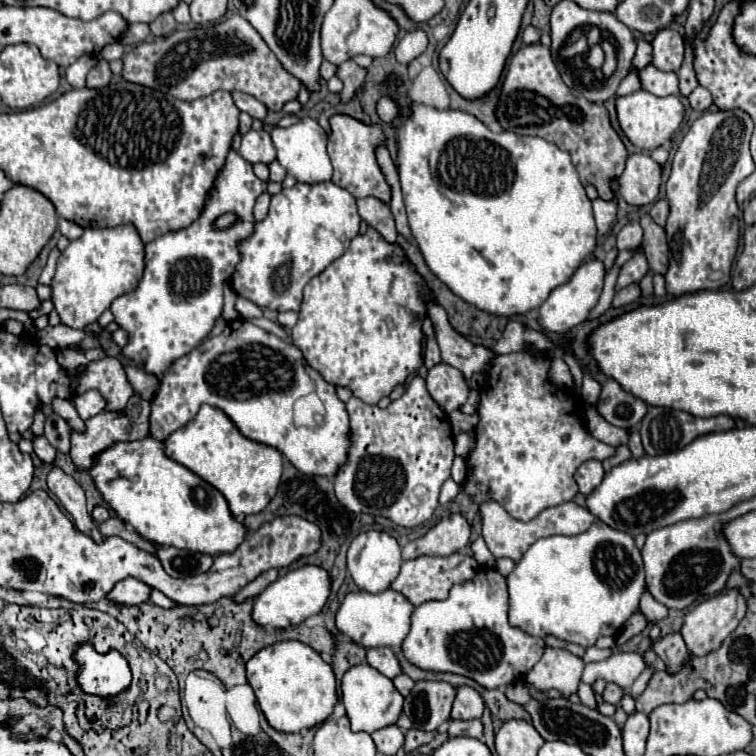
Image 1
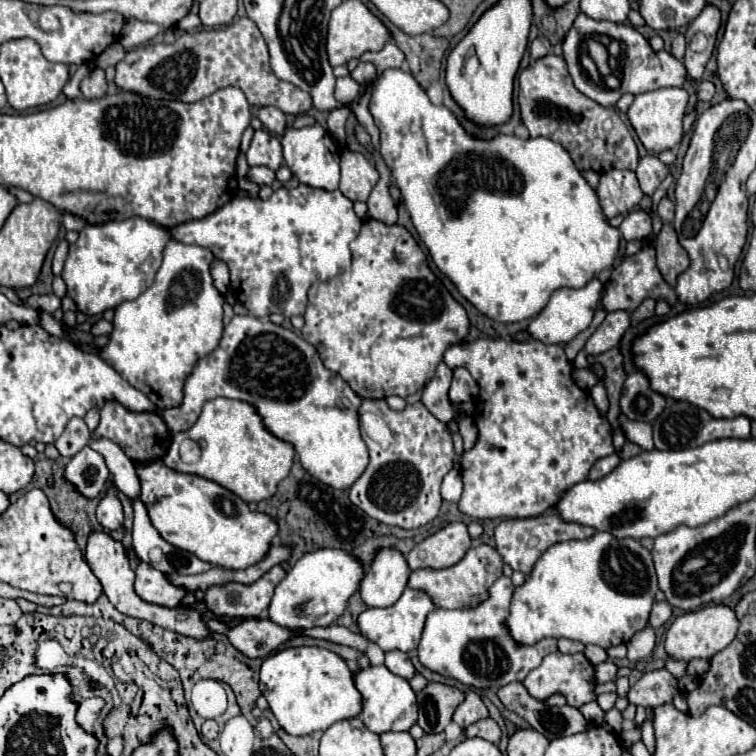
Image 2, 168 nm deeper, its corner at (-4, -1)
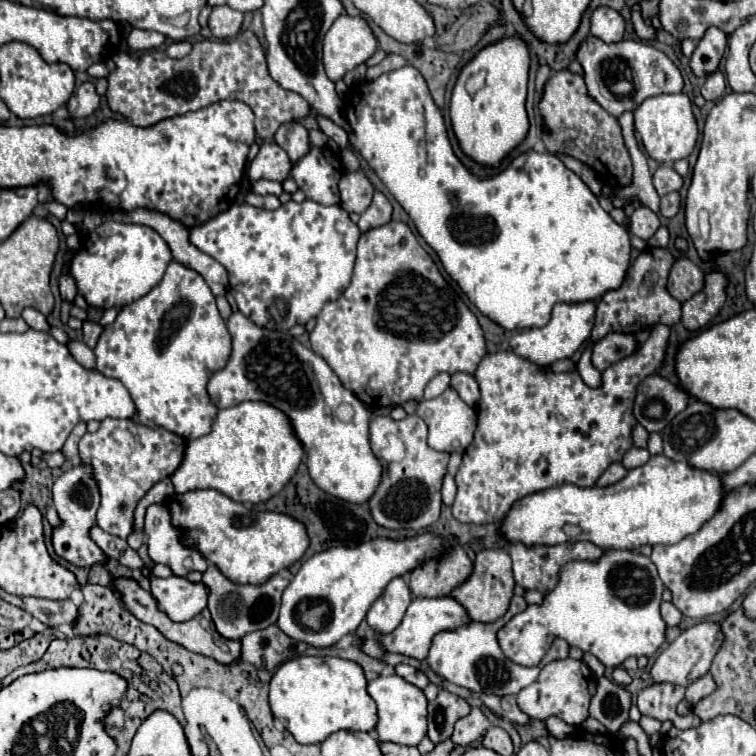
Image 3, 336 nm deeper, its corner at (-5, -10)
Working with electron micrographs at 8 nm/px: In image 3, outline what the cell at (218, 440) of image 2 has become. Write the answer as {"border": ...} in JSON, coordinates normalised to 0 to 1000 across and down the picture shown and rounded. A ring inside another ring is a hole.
{"border":[[[320,532],[288,545],[280,571],[251,582],[241,616],[228,627],[235,653],[283,646],[312,664],[344,667],[368,653],[394,622],[402,590],[394,582],[384,553],[354,532]]]}

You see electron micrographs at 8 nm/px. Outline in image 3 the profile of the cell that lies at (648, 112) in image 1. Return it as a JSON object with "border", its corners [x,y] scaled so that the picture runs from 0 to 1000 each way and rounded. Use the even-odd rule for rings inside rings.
{"border":[[[897,122],[897,124],[873,124],[865,130],[852,132],[839,146],[839,164],[849,183],[849,190],[860,209],[873,217],[889,217],[899,209],[910,209],[923,185],[923,161],[915,148],[915,132]]]}

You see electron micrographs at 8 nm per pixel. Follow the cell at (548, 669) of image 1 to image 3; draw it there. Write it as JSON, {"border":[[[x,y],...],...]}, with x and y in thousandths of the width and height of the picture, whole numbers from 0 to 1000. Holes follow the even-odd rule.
{"border":[[[751,870],[722,878],[709,902],[693,910],[683,926],[688,939],[704,952],[722,955],[728,947],[738,947],[749,958],[767,960],[778,950],[778,926],[783,923],[783,915],[788,915],[788,894],[783,894],[780,884],[770,873]]]}

